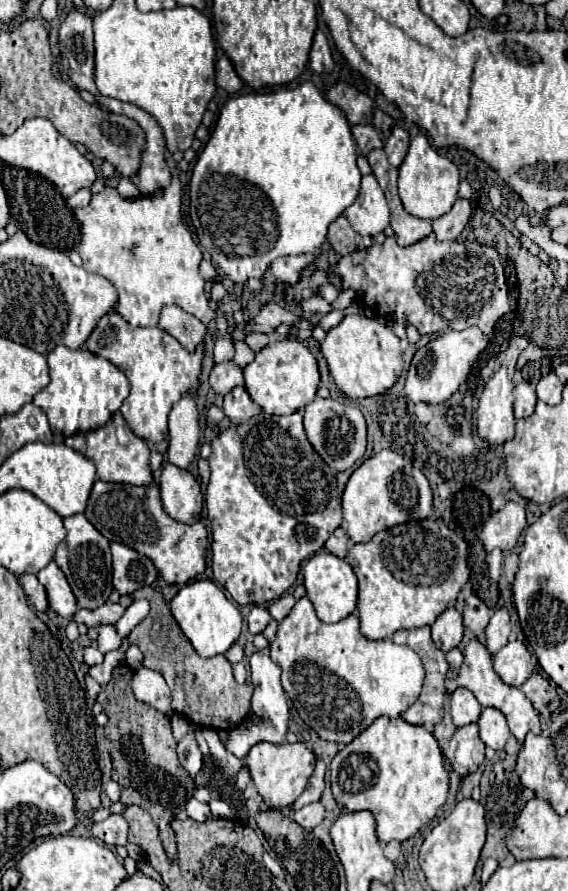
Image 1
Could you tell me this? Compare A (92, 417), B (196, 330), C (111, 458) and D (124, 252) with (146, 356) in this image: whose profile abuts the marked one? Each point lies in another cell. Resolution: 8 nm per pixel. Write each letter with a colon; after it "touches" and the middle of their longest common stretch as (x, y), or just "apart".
A: touches (116, 366)
B: touches (178, 340)
C: touches (132, 430)
D: touches (130, 323)

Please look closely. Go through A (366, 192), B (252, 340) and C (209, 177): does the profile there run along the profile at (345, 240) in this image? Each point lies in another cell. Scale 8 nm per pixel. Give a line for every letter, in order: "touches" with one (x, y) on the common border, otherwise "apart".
A: touches (352, 226)
B: apart
C: touches (328, 227)

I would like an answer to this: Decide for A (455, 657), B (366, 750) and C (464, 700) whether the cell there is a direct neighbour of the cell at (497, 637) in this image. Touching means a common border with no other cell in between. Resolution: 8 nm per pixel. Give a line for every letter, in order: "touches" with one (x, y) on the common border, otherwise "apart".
A: apart
B: apart
C: apart

